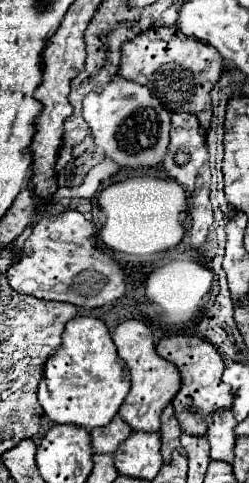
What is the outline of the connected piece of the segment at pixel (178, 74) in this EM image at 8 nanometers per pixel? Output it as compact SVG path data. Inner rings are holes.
M177 25L149 29L147 33L137 35L133 41L127 41L121 49L121 65L119 65L121 77L149 87L151 95L157 97L167 111L197 115L199 125L205 131L209 129L213 113L209 93L221 79L221 73L223 73L221 55L205 43L193 37L185 37Z

